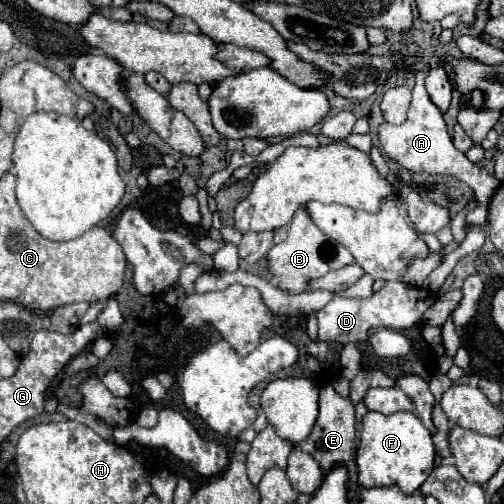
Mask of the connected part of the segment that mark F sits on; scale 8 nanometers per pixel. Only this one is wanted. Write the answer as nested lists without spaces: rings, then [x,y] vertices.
[[[399,410],[389,416],[367,412],[363,416],[363,430],[355,460],[359,468],[359,484],[363,488],[399,486],[403,494],[413,494],[421,488],[435,466],[435,446],[431,442],[431,432],[423,426],[415,412]]]

